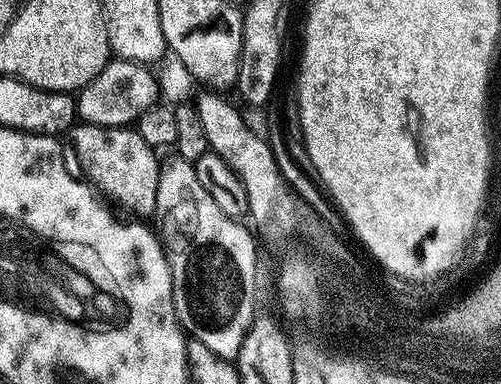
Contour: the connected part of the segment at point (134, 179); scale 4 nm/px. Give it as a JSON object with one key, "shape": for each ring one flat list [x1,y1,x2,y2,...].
{"shape":[[80,122,78,125,71,128,69,138,73,146,77,147,83,164,94,165,91,169,92,173,97,176,93,187,96,192,104,200,116,203,123,211,128,211,128,216,143,217,139,215,154,216,155,202,157,201,157,181,159,180,159,169,161,166,160,160,155,160,157,155,156,148,140,137,138,130,126,127,99,127,96,123]]}

